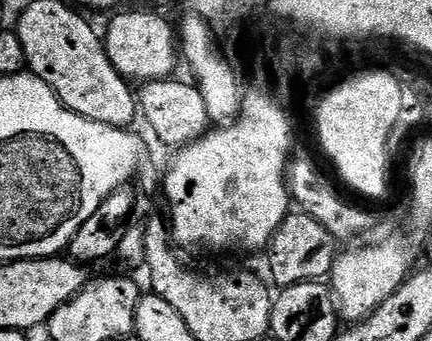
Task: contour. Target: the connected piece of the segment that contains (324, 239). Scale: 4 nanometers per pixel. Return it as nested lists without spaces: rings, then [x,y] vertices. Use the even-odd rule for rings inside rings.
[[[297,210],[286,216],[285,221],[279,226],[272,242],[269,243],[267,255],[269,272],[274,280],[272,283],[277,283],[278,289],[290,288],[296,284],[324,281],[332,273],[333,263],[339,255],[339,244],[326,228],[315,222],[315,218]]]

